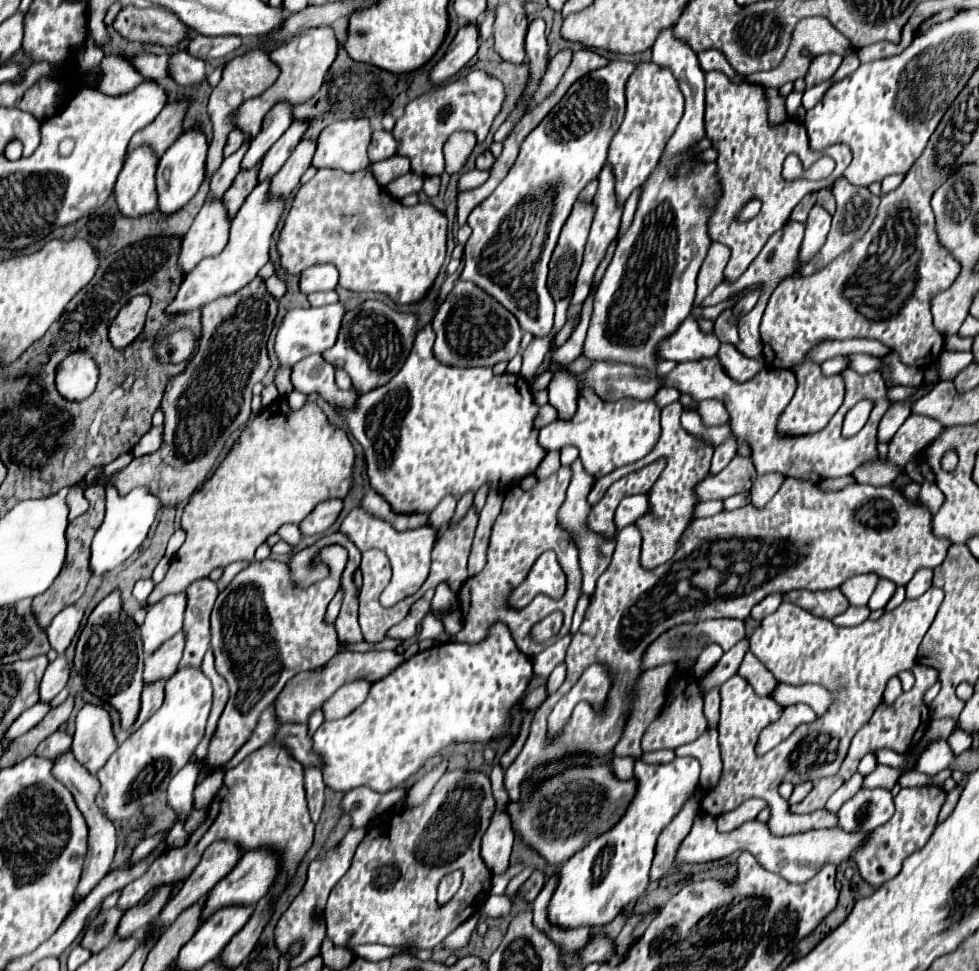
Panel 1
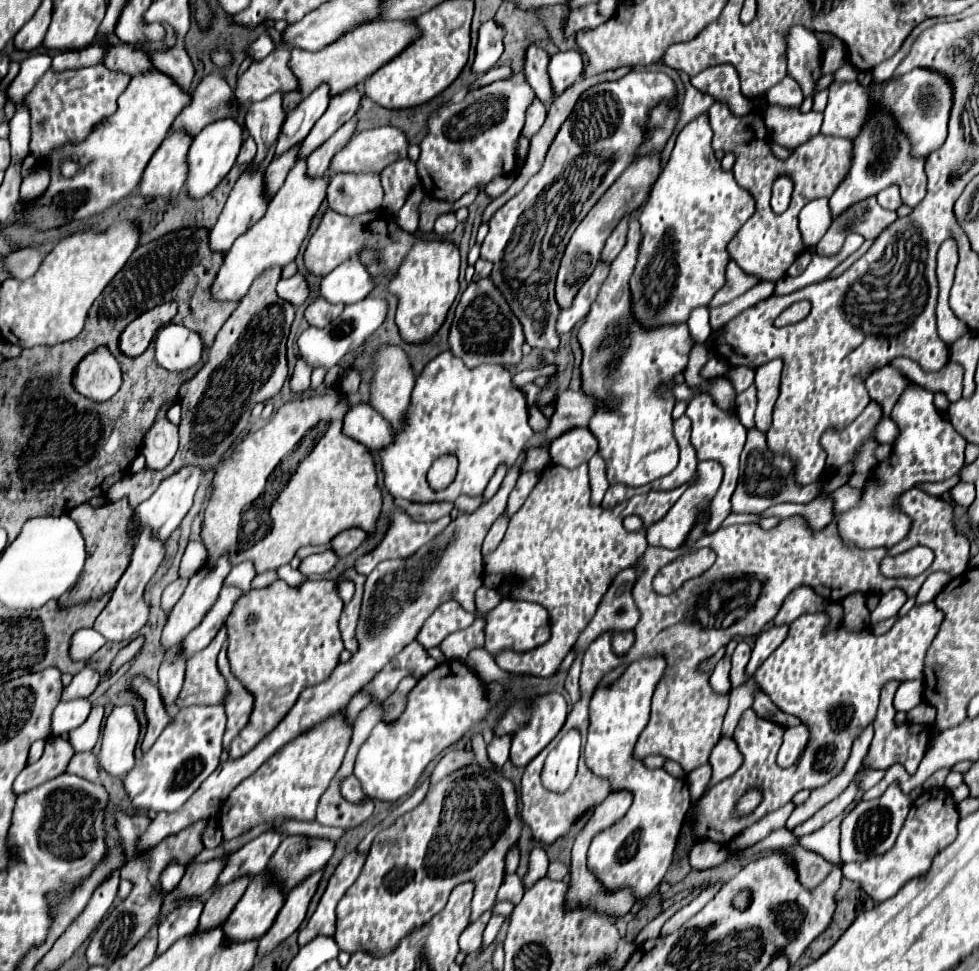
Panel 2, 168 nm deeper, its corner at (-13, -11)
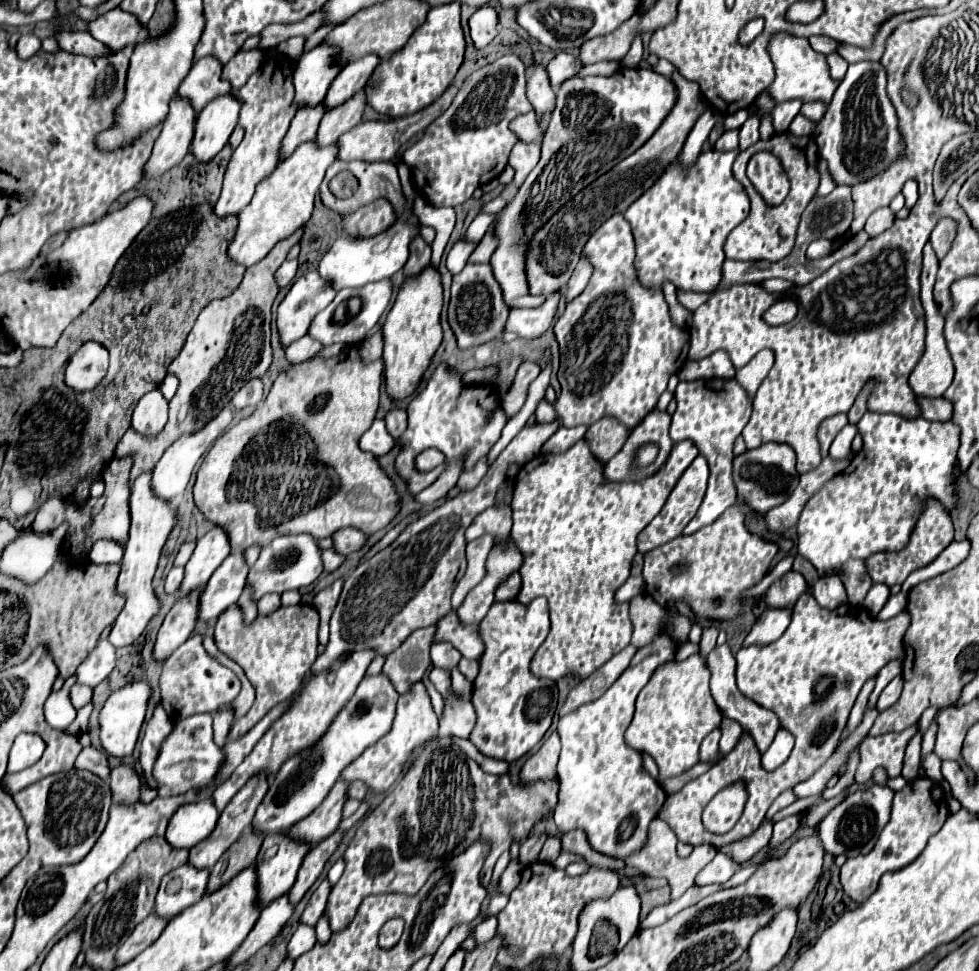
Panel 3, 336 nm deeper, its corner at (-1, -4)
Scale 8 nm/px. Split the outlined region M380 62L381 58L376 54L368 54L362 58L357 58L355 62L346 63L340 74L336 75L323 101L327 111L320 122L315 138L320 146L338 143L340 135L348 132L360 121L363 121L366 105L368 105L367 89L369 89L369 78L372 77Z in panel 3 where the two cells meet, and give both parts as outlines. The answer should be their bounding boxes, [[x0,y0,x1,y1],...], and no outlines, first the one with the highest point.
[[323,54,381,109],[316,84,369,146]]

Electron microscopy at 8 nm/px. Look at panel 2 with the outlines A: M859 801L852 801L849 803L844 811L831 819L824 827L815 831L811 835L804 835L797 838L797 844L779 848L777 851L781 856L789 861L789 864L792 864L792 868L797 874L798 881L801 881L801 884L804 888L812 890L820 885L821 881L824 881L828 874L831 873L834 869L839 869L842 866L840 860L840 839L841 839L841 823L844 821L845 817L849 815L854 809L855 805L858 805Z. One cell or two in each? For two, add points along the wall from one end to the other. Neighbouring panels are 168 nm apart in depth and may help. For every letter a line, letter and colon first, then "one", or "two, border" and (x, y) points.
A: two, border (797, 844), (803, 848), (814, 850), (828, 860), (840, 863)

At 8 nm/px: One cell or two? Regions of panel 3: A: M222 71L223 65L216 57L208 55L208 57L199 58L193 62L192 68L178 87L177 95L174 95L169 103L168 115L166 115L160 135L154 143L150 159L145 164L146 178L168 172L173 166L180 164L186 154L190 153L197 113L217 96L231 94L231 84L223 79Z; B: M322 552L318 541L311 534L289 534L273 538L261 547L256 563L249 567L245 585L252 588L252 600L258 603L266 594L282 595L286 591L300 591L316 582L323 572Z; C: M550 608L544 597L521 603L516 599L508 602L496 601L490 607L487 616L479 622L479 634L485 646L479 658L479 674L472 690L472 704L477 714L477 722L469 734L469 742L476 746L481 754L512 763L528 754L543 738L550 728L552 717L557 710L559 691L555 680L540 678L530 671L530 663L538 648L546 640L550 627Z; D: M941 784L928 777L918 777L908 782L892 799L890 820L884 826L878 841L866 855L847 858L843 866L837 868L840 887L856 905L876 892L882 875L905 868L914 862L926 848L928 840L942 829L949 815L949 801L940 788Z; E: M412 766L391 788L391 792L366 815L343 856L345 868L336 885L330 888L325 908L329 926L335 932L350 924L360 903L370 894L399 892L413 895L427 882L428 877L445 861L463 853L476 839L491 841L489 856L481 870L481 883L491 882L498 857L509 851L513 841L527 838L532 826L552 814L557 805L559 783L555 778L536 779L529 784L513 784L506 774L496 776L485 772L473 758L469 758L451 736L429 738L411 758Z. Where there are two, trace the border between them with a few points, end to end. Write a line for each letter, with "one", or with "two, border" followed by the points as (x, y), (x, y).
A: two, border (176, 95), (185, 97), (191, 103), (196, 113)
B: one
C: one
D: one
E: one

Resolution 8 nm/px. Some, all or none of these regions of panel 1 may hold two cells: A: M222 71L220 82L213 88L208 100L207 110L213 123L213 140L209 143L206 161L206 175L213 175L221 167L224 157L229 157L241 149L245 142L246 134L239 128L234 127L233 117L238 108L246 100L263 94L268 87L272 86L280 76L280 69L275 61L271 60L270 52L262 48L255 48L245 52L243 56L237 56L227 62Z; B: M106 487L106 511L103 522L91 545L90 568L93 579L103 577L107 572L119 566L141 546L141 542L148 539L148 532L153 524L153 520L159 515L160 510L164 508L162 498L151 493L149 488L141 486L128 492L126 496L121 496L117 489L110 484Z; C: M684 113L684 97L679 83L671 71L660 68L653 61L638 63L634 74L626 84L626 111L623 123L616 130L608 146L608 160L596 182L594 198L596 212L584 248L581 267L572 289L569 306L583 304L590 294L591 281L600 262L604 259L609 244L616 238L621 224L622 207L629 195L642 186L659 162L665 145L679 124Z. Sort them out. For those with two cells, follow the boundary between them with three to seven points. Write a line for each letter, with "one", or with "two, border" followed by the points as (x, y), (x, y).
A: two, border (235, 128), (226, 137), (226, 142), (223, 146), (224, 156)
B: one
C: two, border (606, 165), (614, 175), (615, 201), (622, 206)

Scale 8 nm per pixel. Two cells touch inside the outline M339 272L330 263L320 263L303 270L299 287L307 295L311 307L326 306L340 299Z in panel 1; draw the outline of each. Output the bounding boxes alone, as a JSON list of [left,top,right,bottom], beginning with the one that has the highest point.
[[299,263,339,294],[307,290,340,307]]

